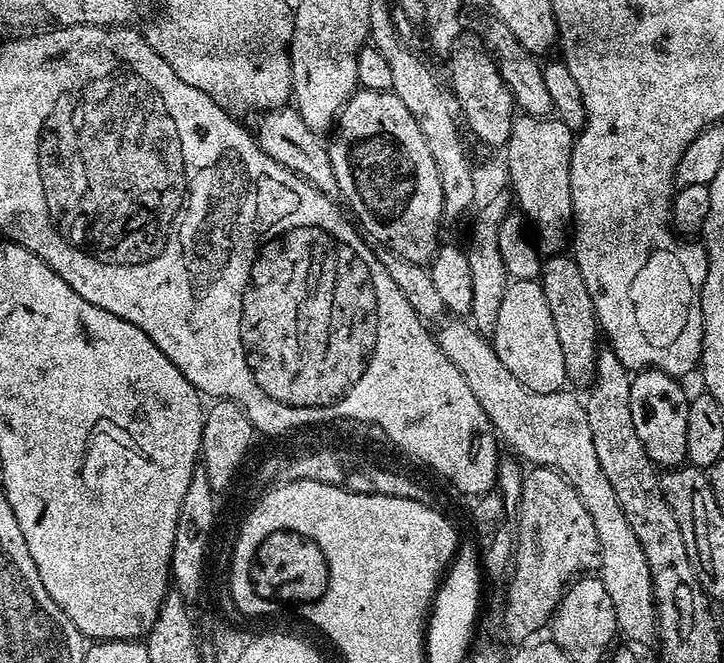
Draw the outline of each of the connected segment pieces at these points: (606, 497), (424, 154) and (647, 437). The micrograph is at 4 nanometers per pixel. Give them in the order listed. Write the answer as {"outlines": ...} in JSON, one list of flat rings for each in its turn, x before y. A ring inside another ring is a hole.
{"outlines":[[[452,318,438,332,441,350,446,358,450,358,450,362,454,362,454,366,458,366,462,378,466,378,474,398,478,398,478,406,482,406,492,420,497,437,503,443,505,440,521,461,529,460,529,465,538,468,555,468,572,483,590,518,594,518,594,528,598,530,598,576,610,593,610,602,614,602,619,631,640,644,648,644,651,640,653,643,657,639,658,629,650,566,630,522,626,522,626,514,622,514,618,494,614,494,614,486,610,486,610,478,606,478,602,462,598,462,585,401,581,397,579,400,576,397,579,395,572,390,538,394,522,386,522,382,518,382,518,378,514,378,514,374,502,366,491,343,471,323,463,324,460,320,463,319]],[[357,90,339,112,331,136,332,140,327,141,328,157,334,170,336,186,339,195,344,195,343,203,358,221,359,227,377,245,389,248,396,256,415,264,427,265,441,239,440,219,445,219,446,213,442,178,438,176,438,166,434,162,430,146,426,146,426,138,422,138,422,130,418,130,418,122,414,122,414,114,410,114,410,110,406,110,402,103,402,98,398,98,390,90]],[[645,368,632,376,630,386,630,418,634,418,638,442,642,442,653,464,668,470,683,465,688,459,686,418,690,396,689,393,684,393,680,384,683,383,675,376,656,368]]]}

